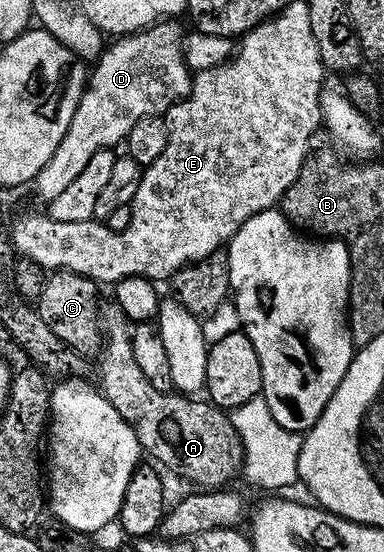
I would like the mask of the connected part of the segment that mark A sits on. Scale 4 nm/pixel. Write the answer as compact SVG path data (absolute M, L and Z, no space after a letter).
M106 301L106 305L104 302L99 309L103 344L96 358L98 377L95 381L101 394L111 407L115 407L115 411L119 411L119 415L123 415L135 433L135 439L139 439L142 450L148 456L150 453L158 466L166 465L171 472L194 481L197 484L194 486L205 491L228 486L232 482L229 480L242 472L245 459L232 416L208 399L197 401L201 399L151 384L131 352L131 322L125 318L116 301Z

